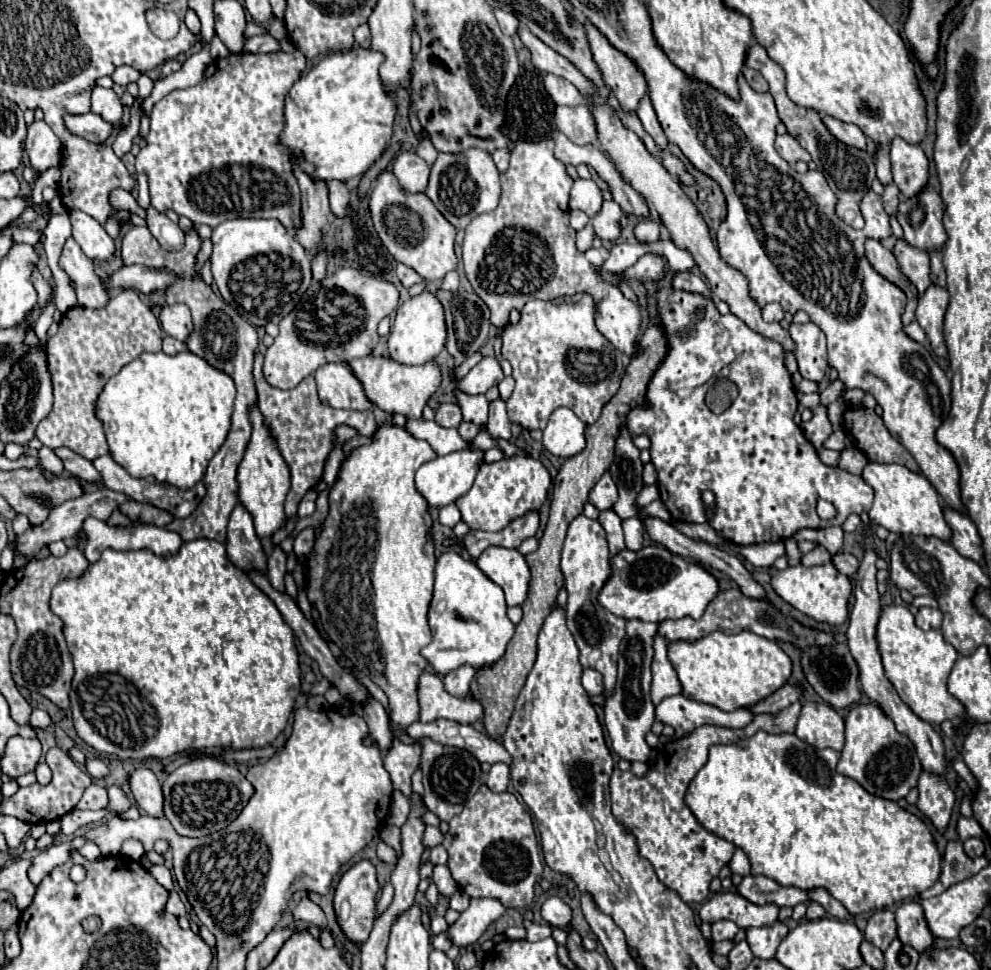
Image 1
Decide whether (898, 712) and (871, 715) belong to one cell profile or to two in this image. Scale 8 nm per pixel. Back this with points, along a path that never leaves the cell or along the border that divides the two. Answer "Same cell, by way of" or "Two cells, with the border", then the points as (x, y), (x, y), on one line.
Two cells, with the border (870, 702), (882, 709), (894, 722), (896, 729), (906, 735), (910, 739), (911, 744), (914, 744), (915, 756), (918, 756), (923, 772)

